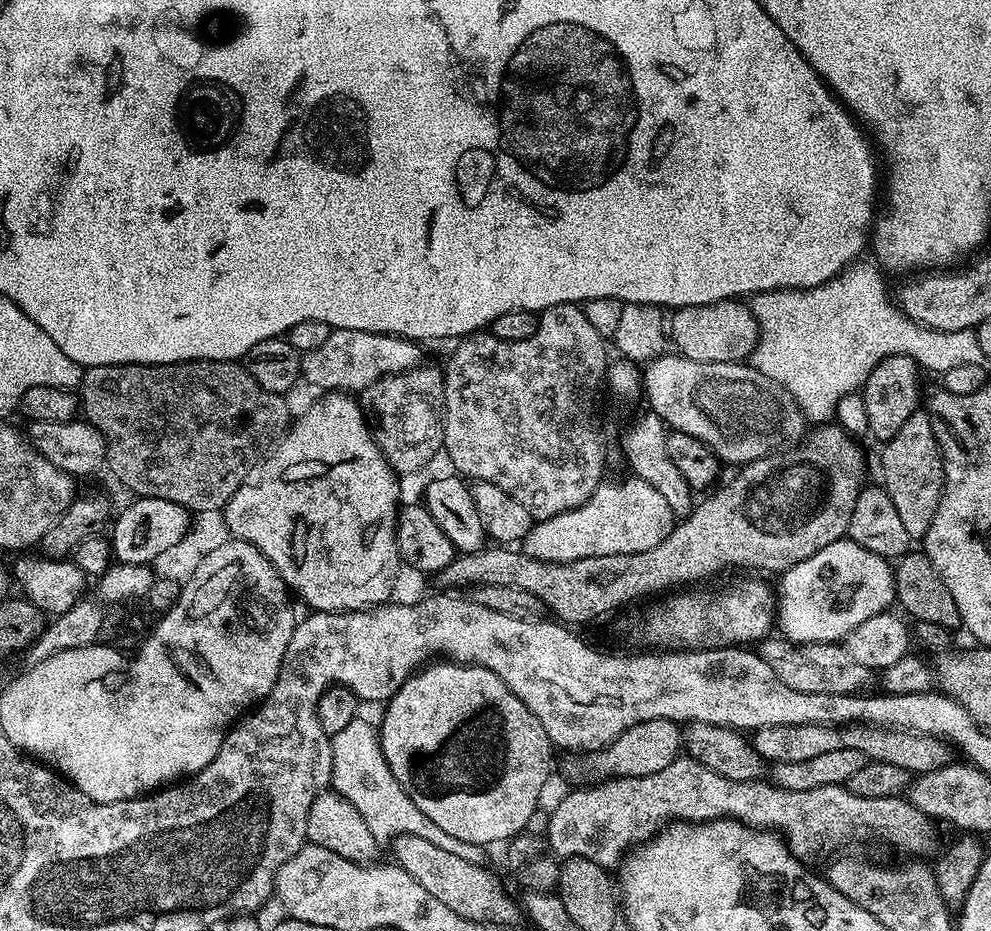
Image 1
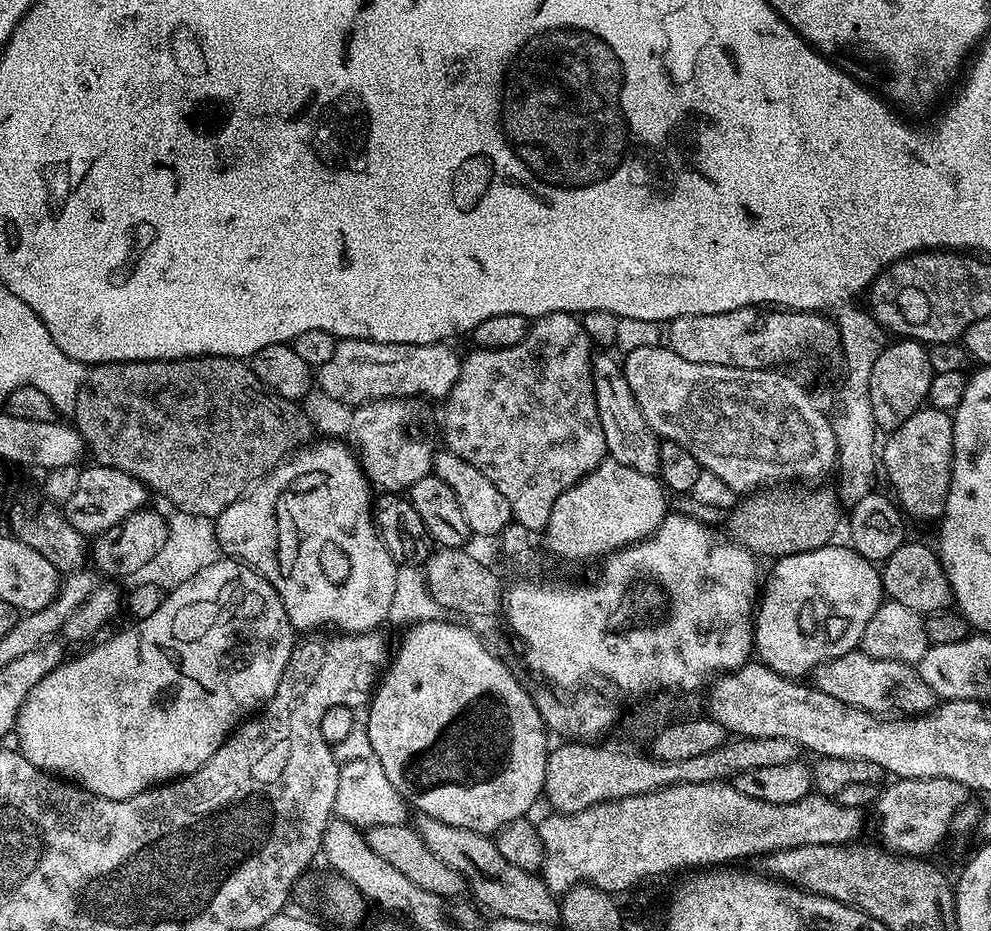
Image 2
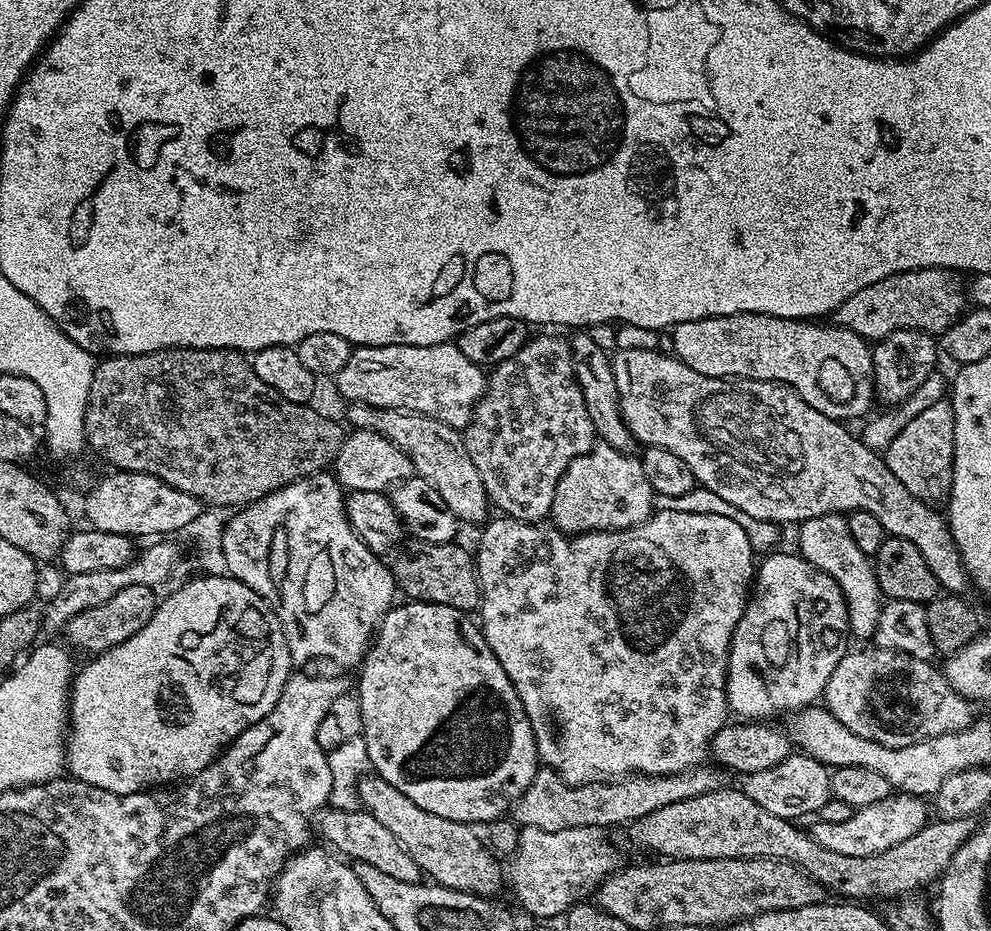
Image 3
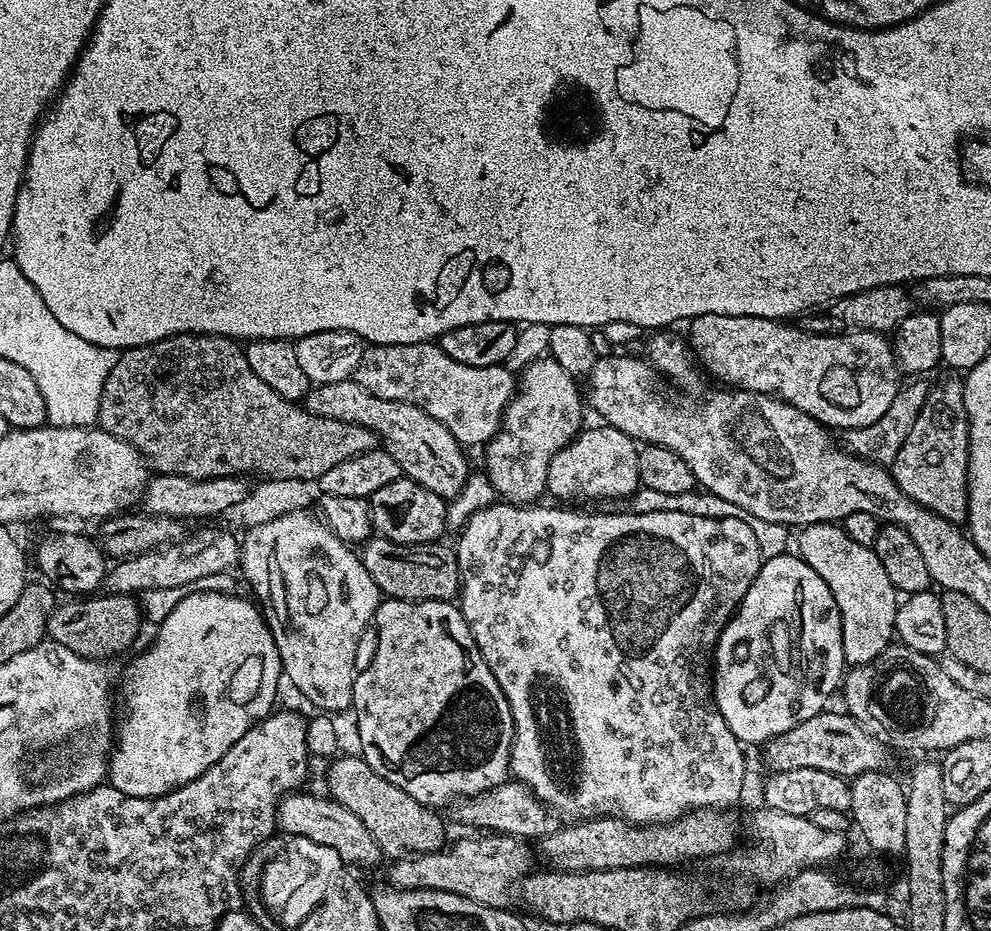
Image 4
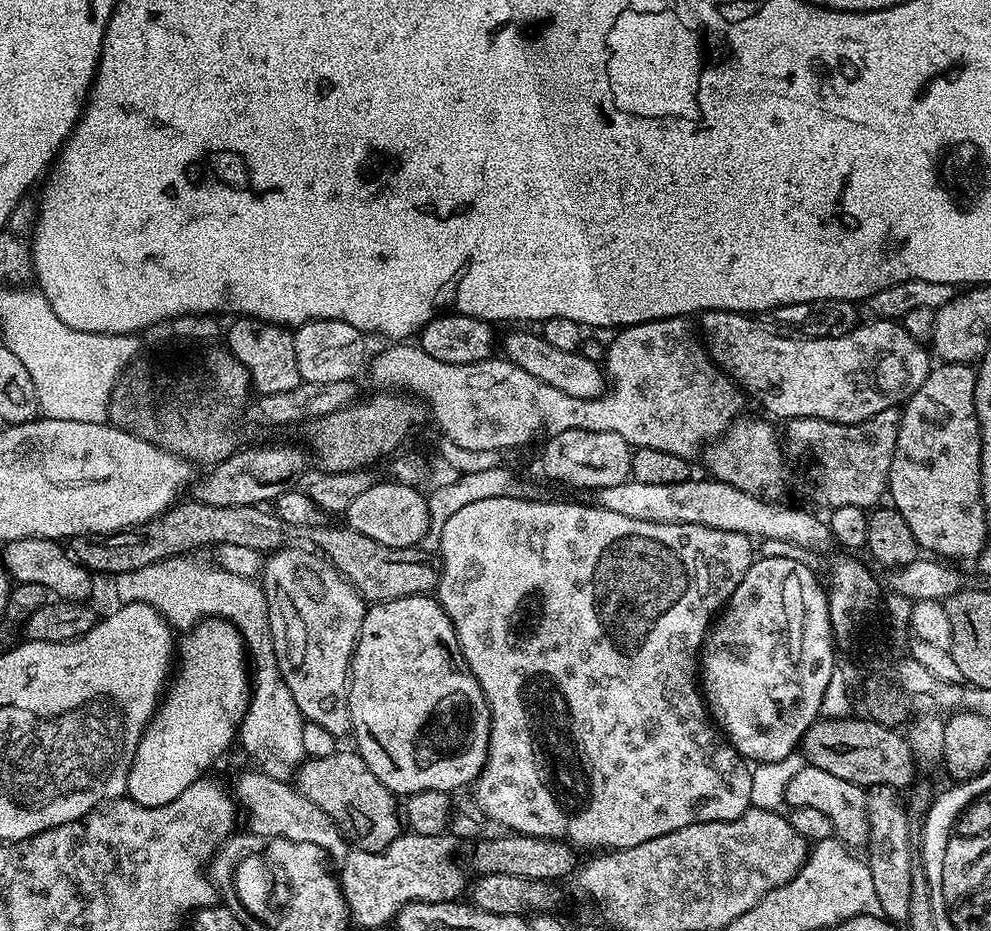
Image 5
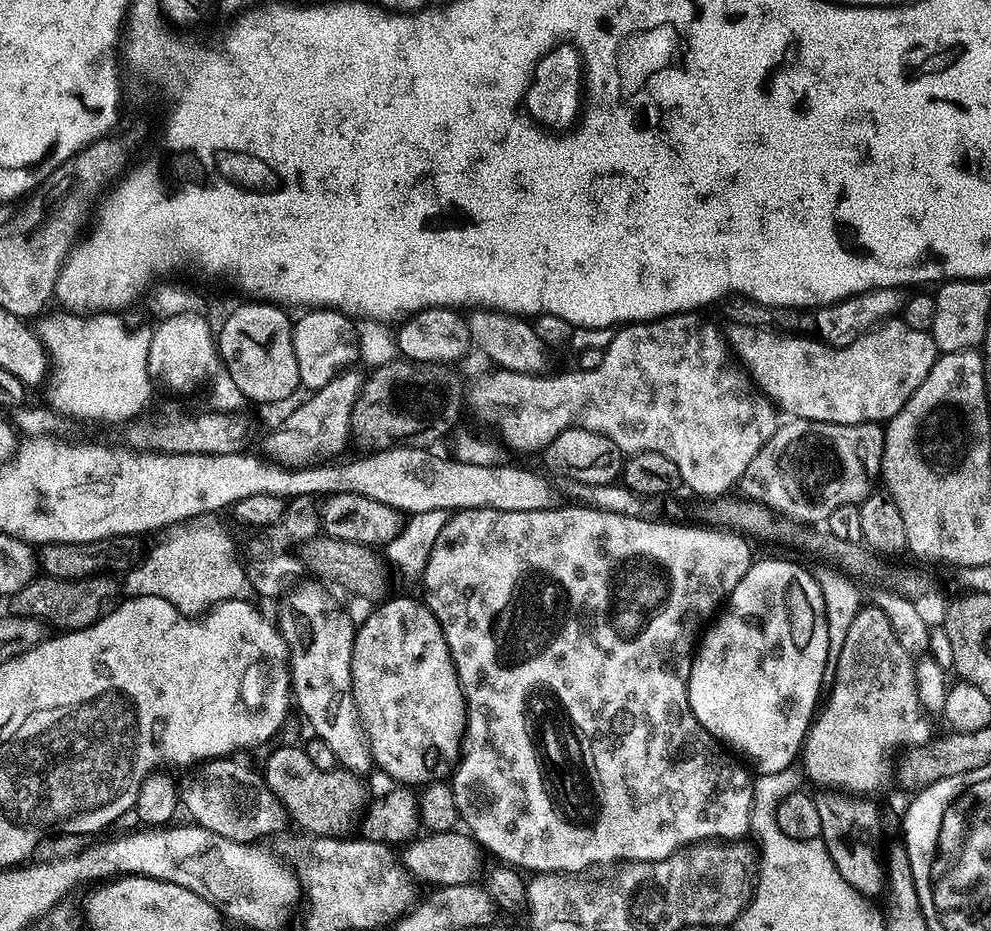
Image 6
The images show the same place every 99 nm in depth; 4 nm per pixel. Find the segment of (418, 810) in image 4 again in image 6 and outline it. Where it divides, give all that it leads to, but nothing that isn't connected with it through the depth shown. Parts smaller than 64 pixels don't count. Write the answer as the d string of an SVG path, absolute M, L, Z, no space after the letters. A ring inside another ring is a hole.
M278 748L268 758L268 765L262 768L268 788L284 803L291 819L314 832L315 837L331 836L348 838L357 831L362 817L370 804L370 795L357 773L339 766L320 770L307 757L305 749Z

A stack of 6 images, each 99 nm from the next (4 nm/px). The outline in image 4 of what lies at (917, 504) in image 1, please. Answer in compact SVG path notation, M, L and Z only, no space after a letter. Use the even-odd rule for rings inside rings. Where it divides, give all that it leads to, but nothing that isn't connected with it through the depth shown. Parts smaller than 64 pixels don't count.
M963 379L932 384L902 450L890 465L900 489L934 514L963 525L968 518L968 415Z

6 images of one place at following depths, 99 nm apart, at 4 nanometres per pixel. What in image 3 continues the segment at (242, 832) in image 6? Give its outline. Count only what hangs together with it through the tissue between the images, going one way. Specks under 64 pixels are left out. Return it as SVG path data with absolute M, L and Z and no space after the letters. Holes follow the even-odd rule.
M331 806L325 807L318 816L318 836L329 840L329 842L324 842L331 845L341 857L349 861L374 866L382 870L382 874L390 874L390 878L398 878L398 882L421 883L422 873L418 862L414 862L414 858L406 854L398 838L394 838L394 834L390 834L390 830L386 830L386 826L382 826L382 822L374 818L374 814L363 810L352 811Z

